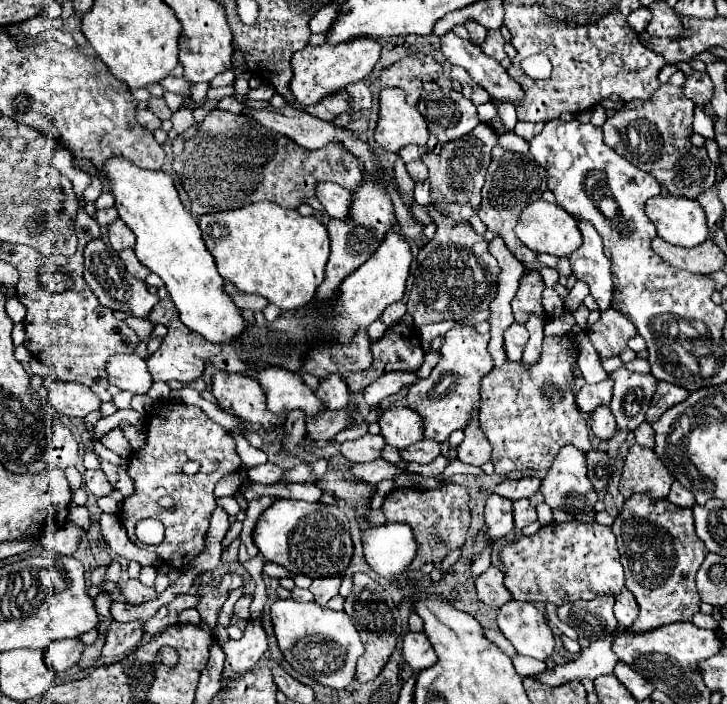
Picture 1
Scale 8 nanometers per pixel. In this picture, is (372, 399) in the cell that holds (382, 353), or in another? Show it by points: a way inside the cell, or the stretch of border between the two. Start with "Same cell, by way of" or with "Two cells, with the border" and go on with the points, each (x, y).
Two cells, with the border (363, 394), (367, 385), (370, 385), (375, 379), (378, 379), (386, 372), (415, 373)

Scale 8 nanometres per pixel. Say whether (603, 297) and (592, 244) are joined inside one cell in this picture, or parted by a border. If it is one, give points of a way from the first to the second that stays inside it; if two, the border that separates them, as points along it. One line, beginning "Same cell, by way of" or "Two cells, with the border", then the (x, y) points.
Same cell, by way of (602, 267)

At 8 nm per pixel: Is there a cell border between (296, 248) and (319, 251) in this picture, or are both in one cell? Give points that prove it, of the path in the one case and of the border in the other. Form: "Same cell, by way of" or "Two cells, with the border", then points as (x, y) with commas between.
Same cell, by way of (306, 252)

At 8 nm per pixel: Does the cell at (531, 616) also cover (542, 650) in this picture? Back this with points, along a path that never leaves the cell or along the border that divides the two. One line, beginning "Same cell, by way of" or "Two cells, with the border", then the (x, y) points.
Same cell, by way of (533, 633)

